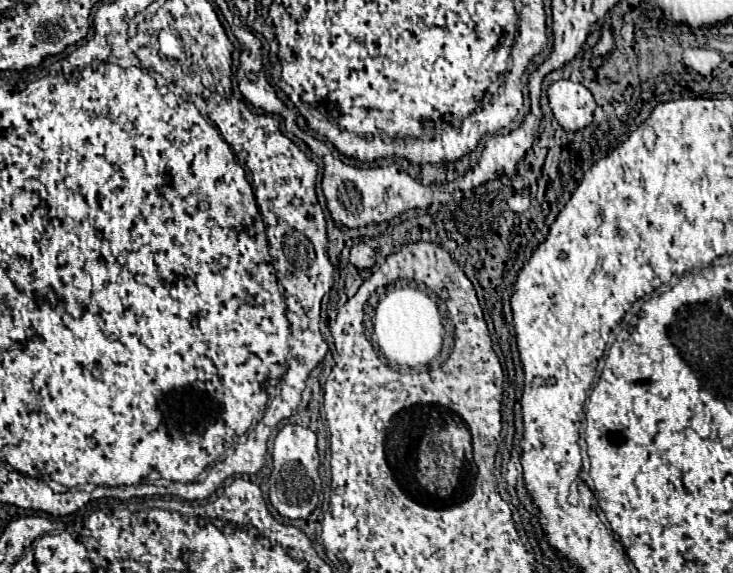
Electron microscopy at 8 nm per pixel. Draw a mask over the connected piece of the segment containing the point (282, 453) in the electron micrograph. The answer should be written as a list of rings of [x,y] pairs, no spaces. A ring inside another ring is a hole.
[[[284,425],[276,435],[272,449],[274,469],[270,475],[270,501],[282,517],[302,519],[308,517],[318,505],[321,488],[319,477],[320,455],[316,447],[316,433],[300,425]]]

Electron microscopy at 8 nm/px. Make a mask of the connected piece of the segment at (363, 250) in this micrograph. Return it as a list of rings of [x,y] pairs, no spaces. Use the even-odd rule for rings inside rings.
[[[358,243],[350,249],[350,261],[358,269],[370,269],[376,263],[376,251],[366,243]]]

